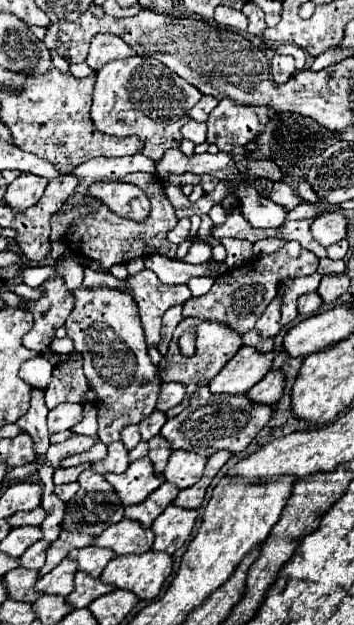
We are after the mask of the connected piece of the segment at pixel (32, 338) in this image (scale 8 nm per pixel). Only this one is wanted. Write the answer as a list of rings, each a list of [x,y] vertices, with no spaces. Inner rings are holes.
[[[61,276],[45,282],[43,296],[39,300],[27,300],[31,314],[35,316],[35,326],[23,336],[23,346],[35,352],[41,352],[55,338],[55,330],[65,324],[67,316],[73,310],[73,294],[67,292],[67,286]]]

